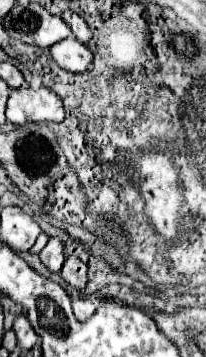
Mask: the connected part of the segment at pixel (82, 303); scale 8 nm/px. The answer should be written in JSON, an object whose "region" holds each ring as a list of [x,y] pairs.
{"region":[[[82,298],[82,300],[72,300],[72,310],[78,320],[88,320],[94,314],[96,306],[90,298]]]}

